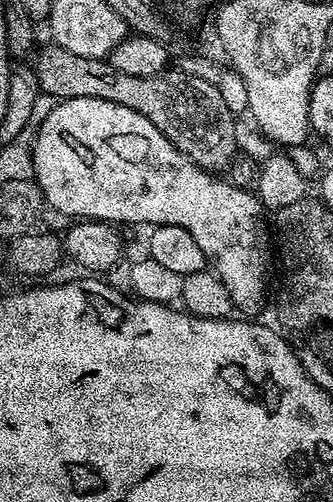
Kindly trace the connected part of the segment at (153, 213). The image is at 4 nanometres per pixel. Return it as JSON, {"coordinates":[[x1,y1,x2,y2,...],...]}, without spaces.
{"coordinates":[[71,98,60,101,55,106,55,110,51,110,51,114,47,114,43,126,39,126,39,134,35,138,35,146,33,147,33,179,41,187,41,192,45,195,46,205,50,209,54,208,55,211,62,212,65,216,73,216,69,218,100,220,112,222,117,226,122,226,121,224,183,226,183,230,187,230,191,234,191,238,195,238,195,242,199,242,199,250,203,250,205,259,211,265,212,271,217,273,223,286,227,286,227,294,231,294,231,302,238,313,253,318,256,317,253,315,264,306,265,283,269,280,269,263,272,262,273,258,269,255,271,224,270,221,269,224,265,221,267,212,261,201,257,199,256,195,249,194,245,200,245,216,237,216,238,189,234,188,228,179,218,178,216,175,206,172,204,168,200,168,199,165,191,163,178,148,174,148,171,141,150,120,143,118,143,114,135,114,135,110,127,110,127,106,119,106,115,102,107,102,103,98]]}

